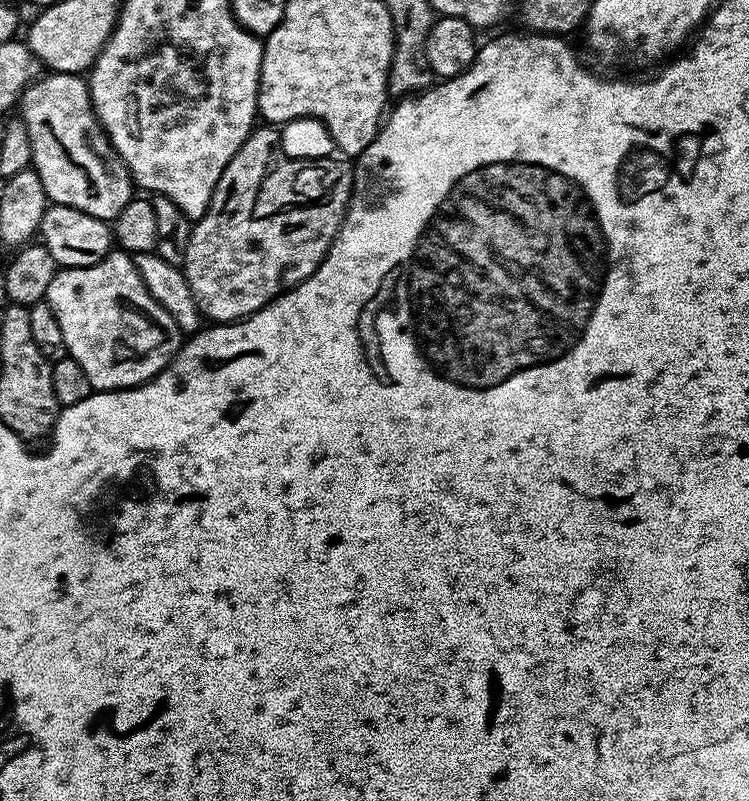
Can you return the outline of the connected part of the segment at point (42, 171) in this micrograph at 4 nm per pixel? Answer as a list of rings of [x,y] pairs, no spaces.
[[[71,72],[41,75],[25,88],[24,95],[18,101],[18,116],[23,120],[26,130],[30,130],[32,167],[38,178],[42,178],[42,186],[46,186],[49,201],[77,208],[105,222],[115,221],[116,215],[134,199],[134,181],[119,154],[113,150],[108,135],[104,133],[104,128],[92,109],[87,79]]]

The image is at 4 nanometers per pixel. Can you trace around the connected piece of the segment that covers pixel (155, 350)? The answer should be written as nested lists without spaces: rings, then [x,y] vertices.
[[[123,250],[109,252],[102,262],[85,268],[60,268],[54,282],[50,282],[47,297],[50,310],[54,310],[54,318],[58,318],[58,326],[62,326],[62,338],[66,338],[66,346],[71,359],[86,370],[86,378],[90,378],[93,389],[102,392],[131,390],[138,384],[146,384],[172,361],[172,357],[180,351],[182,333],[180,327],[154,302],[150,290],[142,282],[136,269],[136,261]]]

